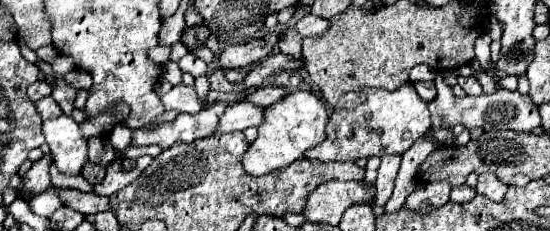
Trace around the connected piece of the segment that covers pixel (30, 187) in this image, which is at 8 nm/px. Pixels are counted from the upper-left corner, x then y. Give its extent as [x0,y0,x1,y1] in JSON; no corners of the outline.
[17,155,53,195]

